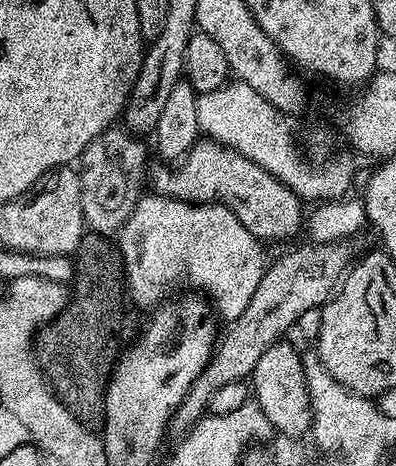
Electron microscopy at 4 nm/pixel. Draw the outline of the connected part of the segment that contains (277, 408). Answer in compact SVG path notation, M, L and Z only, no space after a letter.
M287 342L273 343L265 349L265 353L261 353L257 365L251 370L249 387L253 392L254 402L258 403L278 434L303 437L311 429L310 395L306 371L303 368L300 348L297 349Z

